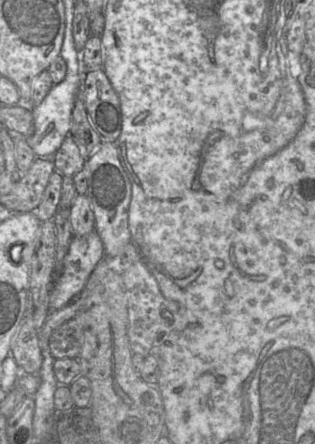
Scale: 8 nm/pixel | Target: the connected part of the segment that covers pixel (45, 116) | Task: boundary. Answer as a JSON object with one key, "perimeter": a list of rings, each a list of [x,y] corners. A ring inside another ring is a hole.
{"perimeter":[[[66,24],[60,56],[65,60],[67,65],[66,76],[63,81],[52,86],[39,105],[31,107],[35,130],[32,136],[25,138],[36,157],[52,161],[53,163],[55,153],[60,148],[66,136],[70,134],[75,99],[83,84],[83,75],[87,72],[83,70],[81,53],[76,49],[74,44],[72,24]]]}

